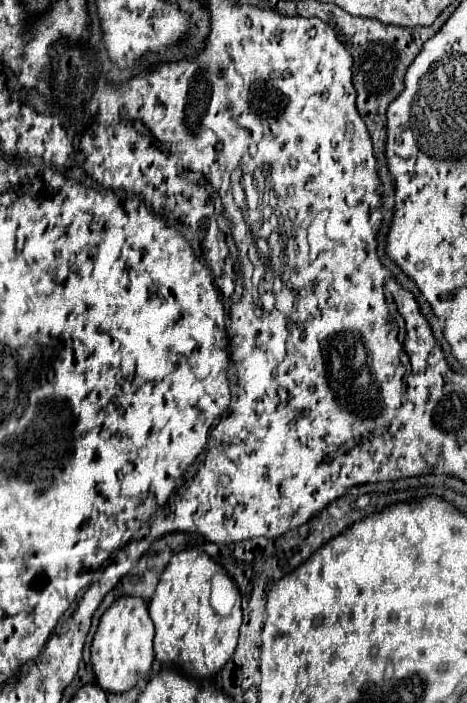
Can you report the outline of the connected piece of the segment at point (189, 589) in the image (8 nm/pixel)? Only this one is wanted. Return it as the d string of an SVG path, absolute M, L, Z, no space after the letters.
M199 550L177 552L165 568L157 590L149 602L149 616L155 624L155 658L163 666L173 666L179 670L181 664L183 668L191 670L185 672L187 676L209 678L215 676L231 660L243 618L239 600L229 618L217 614L211 608L211 578L219 570L221 566Z

